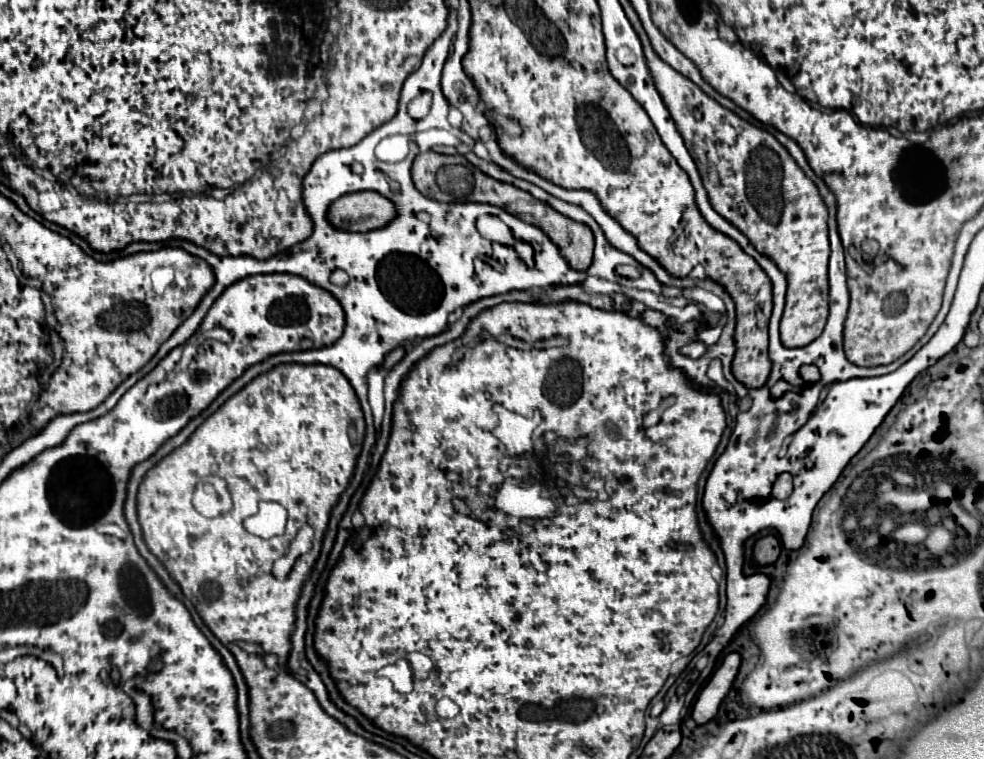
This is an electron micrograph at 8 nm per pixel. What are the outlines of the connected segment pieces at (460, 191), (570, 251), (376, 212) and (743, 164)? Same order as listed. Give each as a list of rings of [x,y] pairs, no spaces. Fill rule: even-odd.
[[[435,151],[419,153],[413,161],[411,177],[413,177],[413,183],[415,183],[415,187],[421,195],[425,195],[429,199],[443,201],[443,203],[471,203],[471,201],[477,201],[477,203],[497,205],[497,207],[503,207],[503,209],[509,207],[515,201],[525,201],[525,203],[531,203],[531,205],[539,203],[531,193],[485,175],[481,169],[471,165],[465,157],[457,157],[457,155],[441,155],[441,153],[435,153]],[[441,175],[447,177],[447,179],[443,179],[443,183],[441,183]]]
[[[543,203],[545,211],[543,215],[525,215],[531,217],[531,225],[541,227],[551,241],[559,247],[561,255],[569,261],[569,265],[577,271],[585,271],[593,261],[593,249],[595,249],[595,237],[593,231],[585,223],[575,223],[573,219],[567,219],[565,215],[551,211],[547,203]]]
[[[359,191],[339,197],[329,207],[329,221],[343,231],[373,231],[387,227],[397,207],[377,191]]]
[[[701,93],[697,105],[693,107],[699,113],[681,115],[681,111],[673,109],[673,119],[677,123],[679,133],[683,135],[687,147],[697,159],[697,167],[711,199],[711,205],[719,215],[723,215],[729,223],[741,229],[755,249],[767,257],[771,257],[777,267],[787,275],[787,303],[781,317],[781,341],[785,347],[805,347],[815,341],[827,323],[829,315],[829,283],[827,283],[827,261],[829,261],[829,235],[827,235],[827,207],[817,189],[817,185],[795,165],[795,159],[787,155],[787,149],[767,131],[747,123],[737,117],[733,111],[721,107],[715,99]]]

